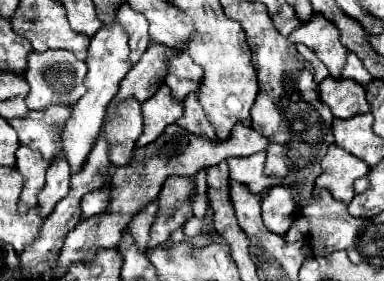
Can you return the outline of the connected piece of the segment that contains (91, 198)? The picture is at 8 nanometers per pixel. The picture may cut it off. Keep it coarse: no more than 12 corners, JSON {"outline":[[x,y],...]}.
{"outline":[[108,189],[90,191],[82,197],[82,219],[104,213]]}

